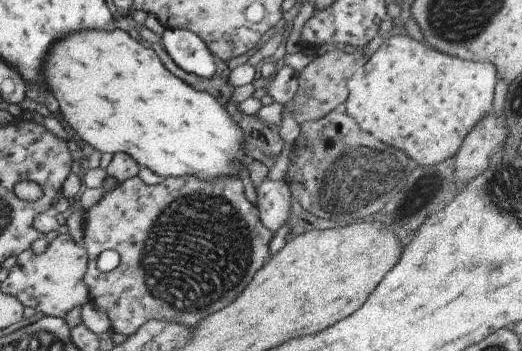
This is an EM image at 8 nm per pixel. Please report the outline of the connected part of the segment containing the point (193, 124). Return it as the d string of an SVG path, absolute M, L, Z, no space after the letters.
M123 30L81 31L67 35L67 39L59 39L47 53L47 63L41 73L59 105L64 126L69 126L93 149L126 153L139 167L147 167L155 175L171 180L187 176L204 180L239 178L238 161L244 159L241 149L243 143L247 143L238 124L230 119L231 107L225 107L207 92L197 91L171 75L153 49L141 45Z

